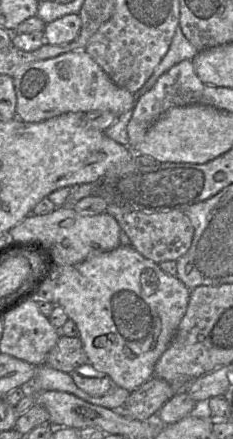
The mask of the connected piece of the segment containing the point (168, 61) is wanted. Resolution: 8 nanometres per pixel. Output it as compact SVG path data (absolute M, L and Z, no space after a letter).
M178 26L168 52L162 58L143 87L134 93L136 100L141 95L150 90L162 74L183 60L192 60L197 52L198 50L188 41L188 39L184 36L180 26Z

